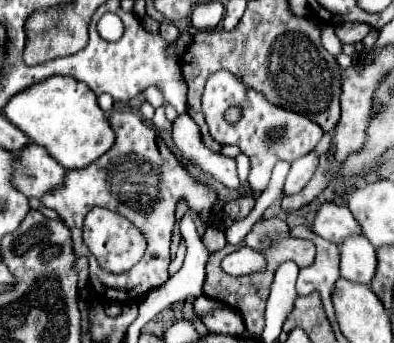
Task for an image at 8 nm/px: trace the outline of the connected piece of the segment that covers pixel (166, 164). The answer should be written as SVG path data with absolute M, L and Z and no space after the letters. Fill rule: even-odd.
M124 111L114 113L110 117L110 127L116 131L116 141L102 159L90 163L82 171L66 171L62 187L48 191L42 199L42 207L52 207L58 211L60 219L70 227L74 235L74 251L78 255L86 255L90 259L90 285L92 289L110 301L136 301L150 289L162 285L168 279L168 265L170 265L170 235L174 227L174 205L178 199L186 199L188 205L198 211L202 219L208 219L210 209L216 201L214 191L192 179L178 159L168 151L166 143L160 139L158 131L148 127L136 113ZM94 207L106 207L112 211L120 211L128 217L138 229L146 235L148 249L140 263L136 263L130 271L124 273L110 273L98 267L98 261L82 243L82 223L86 213Z

